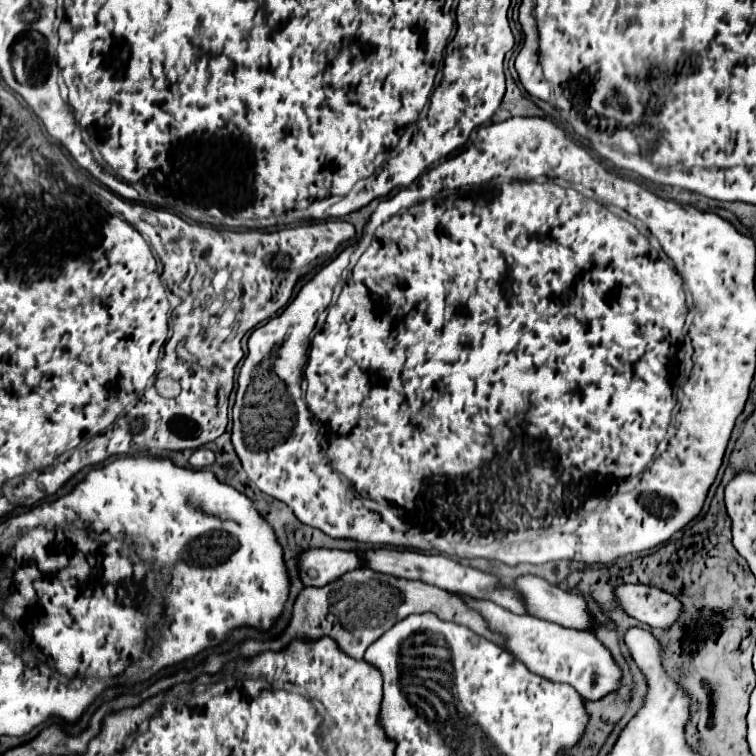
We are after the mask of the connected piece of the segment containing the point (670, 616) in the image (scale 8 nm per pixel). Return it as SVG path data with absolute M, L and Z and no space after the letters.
M642 583L616 585L614 599L630 617L658 629L672 625L680 613L680 603L676 601L676 597L658 587Z

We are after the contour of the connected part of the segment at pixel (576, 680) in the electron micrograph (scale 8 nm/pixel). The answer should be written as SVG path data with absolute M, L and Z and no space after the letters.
M458 593L458 597L466 603L470 611L476 611L484 617L490 631L504 635L506 651L518 661L524 661L530 671L546 675L552 681L572 685L584 699L600 699L618 689L620 669L614 663L610 651L592 633L568 629L532 615L516 615L488 599L476 599L464 593Z

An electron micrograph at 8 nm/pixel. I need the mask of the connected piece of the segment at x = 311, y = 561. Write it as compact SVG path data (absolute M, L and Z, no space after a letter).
M308 549L298 557L298 575L300 581L308 587L320 587L338 579L346 571L358 569L360 561L356 553L338 551L338 549Z

